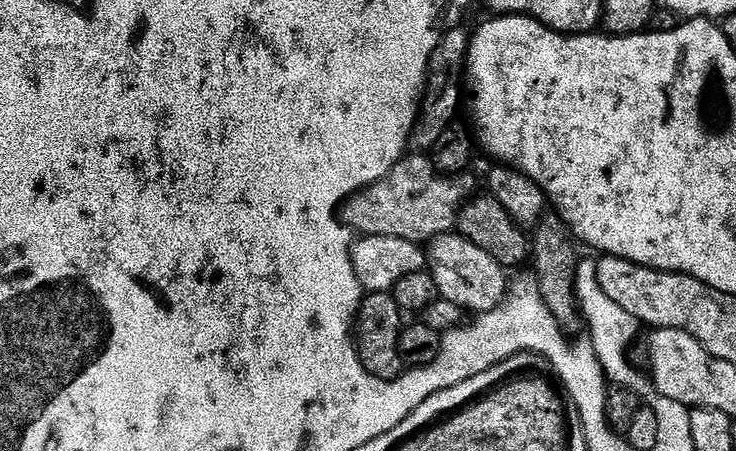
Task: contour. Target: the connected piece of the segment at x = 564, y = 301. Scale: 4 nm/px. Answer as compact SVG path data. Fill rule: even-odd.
M556 214L541 220L534 229L534 235L530 240L530 260L531 263L536 263L534 271L536 284L540 287L542 298L545 299L546 306L553 312L560 327L565 333L572 334L579 330L580 324L582 328L582 313L578 307L575 290L577 241L569 232L568 225Z

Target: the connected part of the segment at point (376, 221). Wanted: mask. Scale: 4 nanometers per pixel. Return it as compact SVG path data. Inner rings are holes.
M405 155L393 166L390 174L386 174L386 178L344 202L342 219L353 233L360 236L431 242L438 236L449 235L457 227L464 205L477 191L475 178L468 175L445 176L436 171L427 155Z

